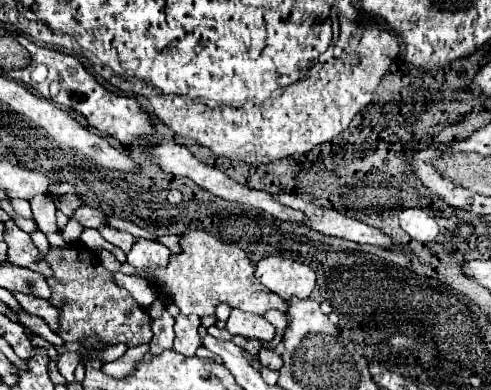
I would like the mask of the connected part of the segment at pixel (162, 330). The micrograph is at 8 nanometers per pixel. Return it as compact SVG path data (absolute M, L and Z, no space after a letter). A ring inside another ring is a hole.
M164 310L164 314L156 320L152 320L152 340L150 340L150 356L158 356L164 350L172 348L172 340L174 340L174 318Z

